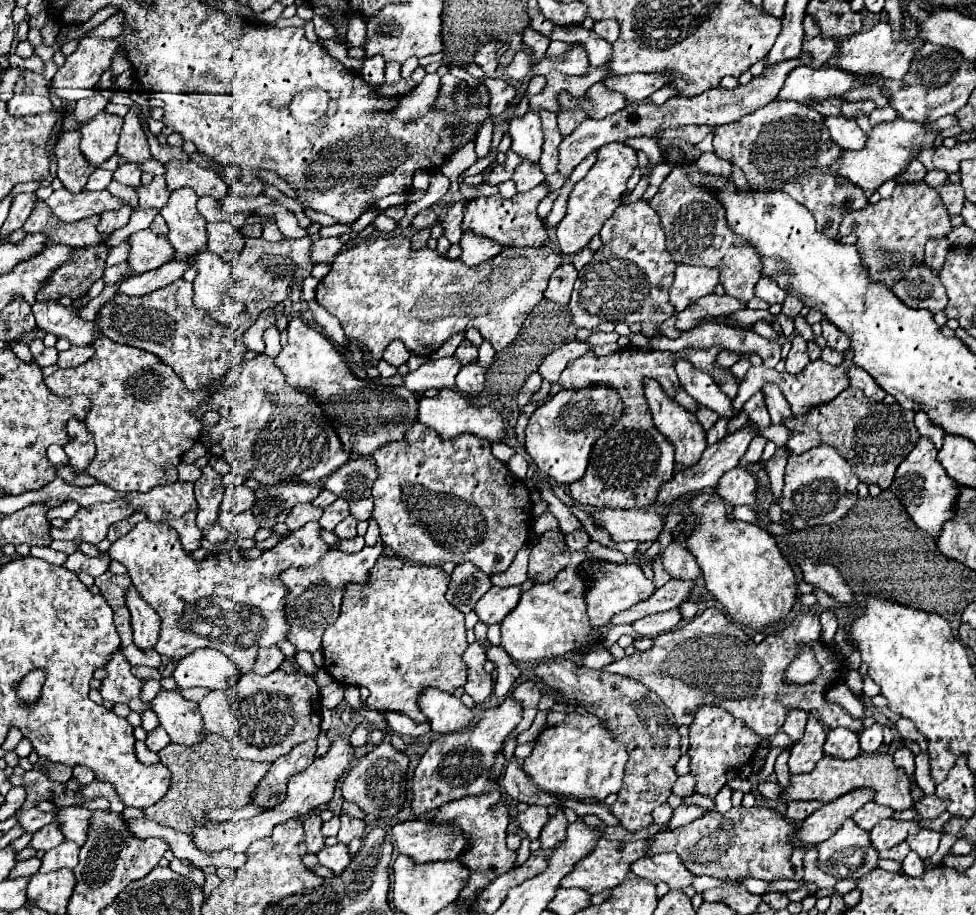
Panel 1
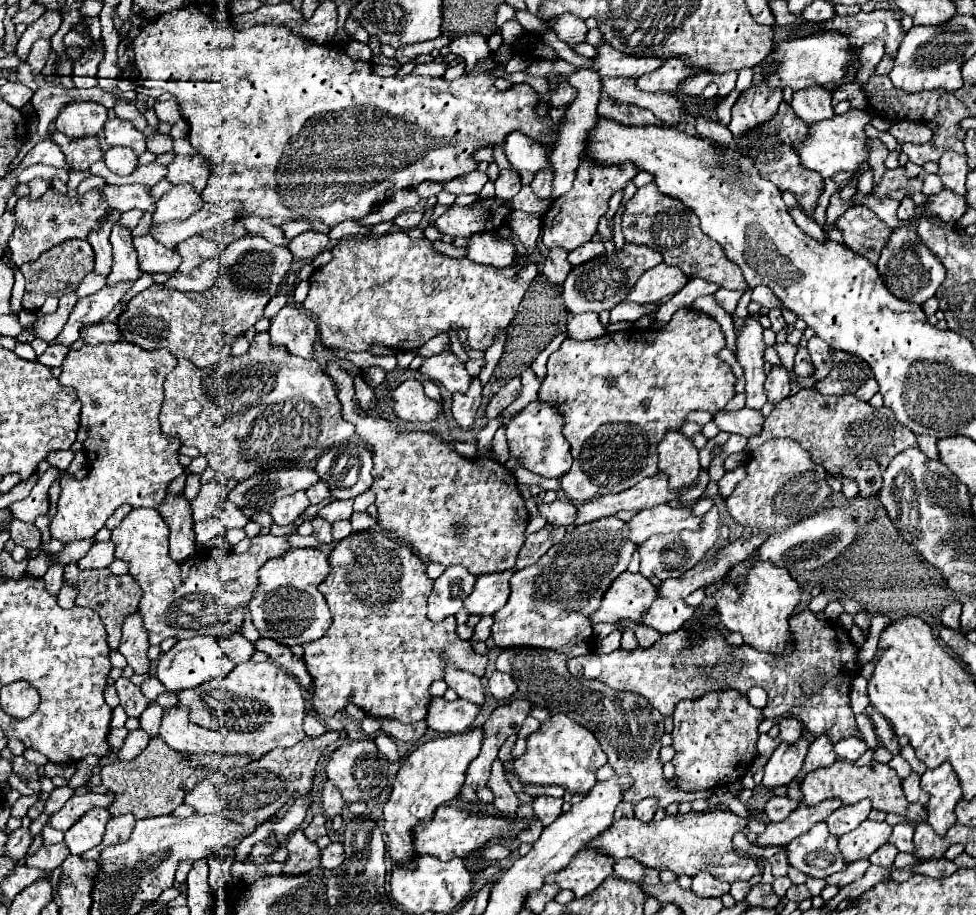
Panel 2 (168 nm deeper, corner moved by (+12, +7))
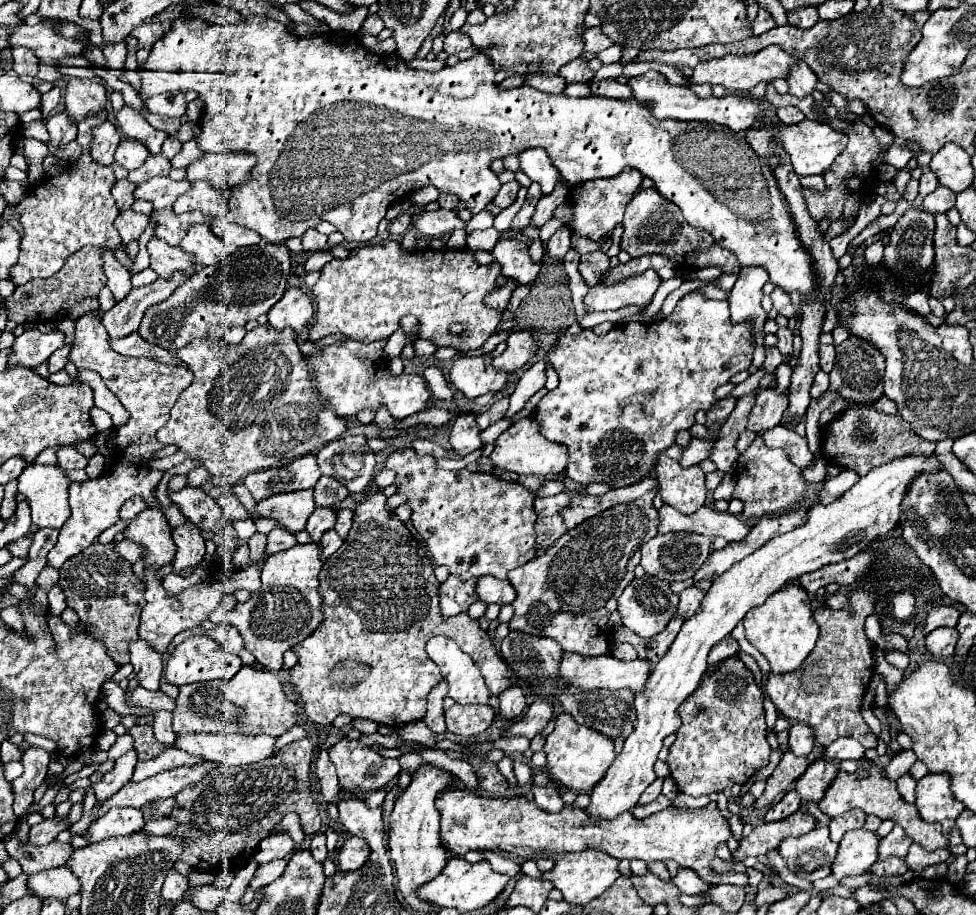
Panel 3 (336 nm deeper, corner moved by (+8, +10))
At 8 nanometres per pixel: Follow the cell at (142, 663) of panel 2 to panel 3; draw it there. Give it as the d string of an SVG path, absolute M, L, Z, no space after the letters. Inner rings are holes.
M143 640L131 642L129 652L131 652L131 666L135 672L135 678L139 680L139 686L143 686L145 690L157 692L161 686L161 674L163 674L161 654L155 654Z

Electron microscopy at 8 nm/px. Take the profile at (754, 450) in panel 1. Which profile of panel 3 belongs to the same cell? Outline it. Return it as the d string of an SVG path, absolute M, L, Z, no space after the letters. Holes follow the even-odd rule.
M851 406L847 408L835 422L831 422L821 432L823 440L823 456L827 464L835 464L839 468L851 468L859 476L867 474L871 468L877 468L881 464L887 464L895 458L901 458L905 454L931 454L935 452L935 444L919 438L911 424L905 422L901 416L889 416L885 412L879 412L873 406Z

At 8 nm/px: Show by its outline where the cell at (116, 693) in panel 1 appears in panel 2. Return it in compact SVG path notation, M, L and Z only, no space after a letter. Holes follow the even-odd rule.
M119 677L115 681L115 689L117 689L117 695L119 695L119 701L121 701L121 707L125 709L125 713L129 717L139 717L147 705L149 705L149 699L141 693L141 689L137 685L133 685L129 679L123 679Z

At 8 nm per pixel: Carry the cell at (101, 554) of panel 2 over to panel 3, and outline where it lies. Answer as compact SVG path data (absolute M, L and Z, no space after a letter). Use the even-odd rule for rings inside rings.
M127 538L121 542L115 542L115 550L117 550L117 554L121 554L121 558L125 558L131 564L139 562L145 556L145 548L135 542L129 542Z

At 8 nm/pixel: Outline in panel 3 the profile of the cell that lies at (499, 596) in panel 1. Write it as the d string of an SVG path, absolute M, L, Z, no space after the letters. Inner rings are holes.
M479 578L477 590L479 590L479 600L485 604L503 606L503 604L511 604L517 596L511 582L499 578Z

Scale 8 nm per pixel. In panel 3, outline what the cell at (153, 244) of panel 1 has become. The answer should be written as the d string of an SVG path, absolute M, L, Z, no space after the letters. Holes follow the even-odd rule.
M151 238L147 248L151 254L151 268L159 274L159 278L171 278L173 272L183 272L187 276L197 272L193 256L181 250L179 246L169 246L163 240Z

